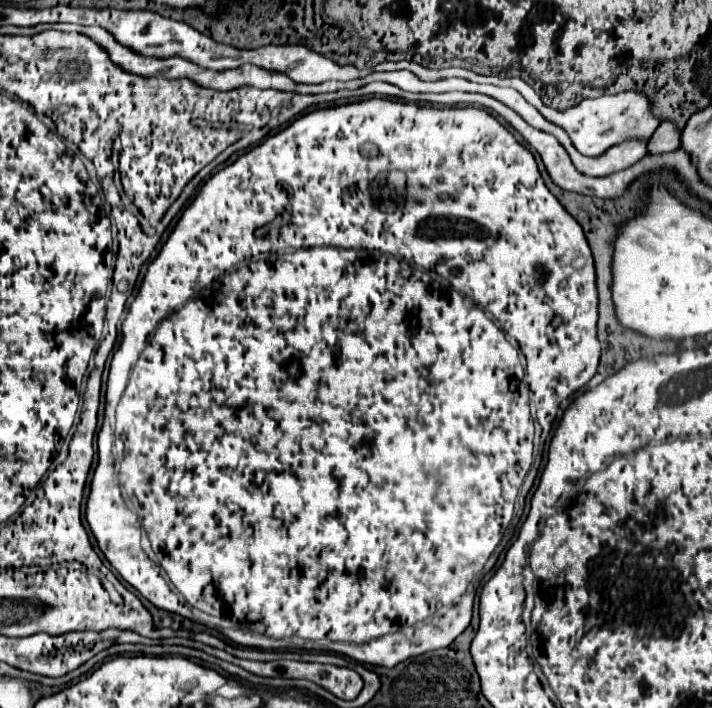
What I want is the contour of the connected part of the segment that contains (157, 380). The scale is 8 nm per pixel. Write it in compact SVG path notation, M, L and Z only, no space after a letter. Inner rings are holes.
M370 97L370 99L362 99L362 101L354 101L354 103L346 103L346 105L338 105L338 107L330 107L330 109L318 109L318 111L312 111L312 113L306 113L306 115L302 115L302 117L298 117L298 119L296 119L296 121L294 121L294 123L290 123L290 125L288 125L288 127L286 127L286 129L282 129L282 131L280 131L280 133L276 133L276 135L270 135L270 137L268 137L268 139L266 139L266 141L264 141L264 143L260 143L260 145L256 145L256 147L254 147L254 149L250 149L250 153L244 153L244 155L240 155L240 157L238 157L238 159L236 159L236 161L234 161L234 163L232 163L232 165L228 165L228 167L224 167L224 169L222 169L222 171L218 171L218 173L216 173L216 175L214 175L214 177L210 177L210 179L208 179L208 181L206 181L206 183L204 183L204 187L202 187L202 189L200 189L200 193L198 193L198 195L196 195L196 197L194 197L194 201L192 201L192 203L190 203L190 205L188 205L188 207L186 207L186 211L184 211L184 213L182 213L182 217L180 217L180 221L178 221L178 225L176 225L176 227L174 227L174 231L172 231L172 233L170 233L170 237L168 237L168 241L166 241L166 243L164 243L164 247L162 247L162 251L160 251L160 253L158 253L158 257L156 257L156 259L154 259L154 261L152 261L152 263L150 263L150 265L148 265L148 271L146 271L146 275L144 275L144 281L142 281L142 285L140 285L140 289L138 289L138 295L136 295L136 297L134 297L134 301L132 301L132 305L130 305L130 311L128 311L128 315L126 315L126 319L124 319L124 323L122 323L122 343L120 343L120 347L118 347L118 351L116 351L116 353L114 353L114 357L112 357L112 365L110 365L110 375L108 375L108 391L106 391L106 417L104 417L104 425L102 425L102 431L100 431L100 433L98 433L98 467L96 467L96 471L94 471L94 477L92 477L92 485L90 485L90 497L88 497L88 503L86 503L86 521L88 521L88 525L90 525L90 529L92 529L92 533L94 533L94 537L96 537L96 541L98 541L98 545L100 545L100 549L102 549L102 553L104 553L104 557L106 557L106 559L108 559L108 561L110 561L110 563L112 563L112 567L114 567L114 569L116 569L116 571L118 571L118 573L120 573L120 577L122 577L122 579L124 579L124 581L128 581L128 583L130 583L130 585L132 585L132 587L136 587L136 589L138 589L138 591L140 591L140 595L142 595L142 597L146 597L146 599L148 599L148 601L150 601L150 603L152 603L152 605L156 605L156 607L158 607L158 609L163 609L163 610L166 610L166 611L176 611L176 613L180 613L180 615L184 615L184 618L187 618L187 619L190 619L190 620L192 620L192 621L194 621L194 620L193 620L193 611L192 611L192 607L194 607L194 609L200 609L200 611L204 611L204 613L208 613L208 615L216 615L216 617L224 617L224 619L232 619L232 621L234 621L234 623L236 623L236 627L232 627L232 629L226 629L226 631L228 631L228 633L232 633L232 635L230 635L230 639L232 639L232 641L234 641L234 643L238 643L238 645L244 645L244 647L260 647L260 649L282 649L282 647L280 647L280 641L282 641L282 639L290 639L290 637L294 637L294 635L296 635L296 637L302 637L302 639L304 639L304 641L306 641L306 643L302 643L302 647L304 647L304 649L320 649L320 651L332 651L332 653L344 653L344 655L348 655L348 657L352 657L352 659L356 659L356 661L360 661L360 663L370 663L370 665L382 665L382 667L394 667L394 665L398 665L398 663L400 663L400 661L406 661L406 659L408 659L408 657L414 657L414 655L420 655L420 653L426 653L426 651L434 651L434 649L440 649L440 647L448 647L448 645L450 645L450 643L452 643L452 641L454 641L454 639L456 639L456 637L458 637L458 635L460 635L460 633L462 633L462 631L464 631L464 629L466 629L466 627L468 627L468 625L470 625L470 622L471 622L471 619L472 619L472 612L473 612L473 607L474 607L474 597L476 597L476 588L477 588L477 585L478 585L478 583L479 583L479 582L480 582L480 581L481 581L481 579L482 579L482 578L483 578L483 577L484 577L484 575L485 575L485 574L487 574L487 573L488 573L488 572L489 572L489 571L490 571L490 570L491 570L491 569L482 569L482 567L484 567L484 563L486 563L486 561L488 561L488 557L490 557L490 555L492 555L492 551L494 551L494 549L496 549L496 545L498 545L498 543L500 543L500 539L502 539L502 535L504 535L504 531L506 531L506 527L508 527L508 525L510 525L510 521L512 521L512 513L514 513L514 503L516 503L516 495L518 495L518 491L520 491L520 487L522 487L522 481L524 481L524 477L526 477L526 473L528 473L528 469L530 469L530 463L532 463L532 439L530 439L530 437L522 437L522 435L528 435L528 433L530 433L530 435L532 435L532 431L534 431L534 423L538 423L538 425L540 425L540 427L541 427L541 428L542 428L542 435L540 435L540 437L541 437L541 444L540 444L540 445L541 445L541 447L543 447L543 445L544 445L544 442L545 442L545 441L546 441L546 439L547 439L547 437L548 437L548 435L549 435L549 433L550 433L550 427L552 427L552 423L554 423L554 419L556 419L556 415L558 415L558 409L560 409L560 407L562 407L562 403L566 403L566 401L568 401L568 399L570 399L570 397L572 397L572 395L574 395L574 393L576 393L576 391L580 391L580 389L582 389L582 387L584 387L584 385L586 385L586 383L588 383L588 381L590 381L590 379L592 379L592 377L594 377L594 373L596 373L596 367L598 367L598 361L600 361L600 343L598 343L598 339L596 339L596 321L598 321L598 293L596 293L596 273L594 273L594 261L592 261L592 253L590 253L590 249L588 249L588 243L586 243L586 237L584 237L584 233L582 233L582 229L580 229L580 225L576 225L576 219L574 219L574 217L572 217L572 215L570 215L570 213L568 213L568 211L566 211L566 209L564 209L564 207L562 207L562 205L560 205L560 201L556 201L556 197L554 197L554 195L552 195L552 193L550 193L550 191L548 191L548 187L546 187L546 185L544 185L544 181L542 181L542 175L540 175L540 171L538 171L538 165L536 165L536 159L534 159L534 155L532 155L532 153L530 153L530 151L528 151L528 149L526 149L526 147L522 147L522 145L520 145L520 143L518 143L518 141L516 141L516 139L514 139L514 135L512 135L512 133L510 133L510 131L508 131L508 129L506 129L506 127L504 127L504 125L500 125L500 123L498 123L498 121L496 121L496 119L494 119L494 117L492 117L492 115L490 115L490 113L488 113L488 111L484 111L484 109L480 109L480 107L446 107L446 109L436 109L436 107L422 107L422 105L416 105L416 103L402 103L402 101L392 101L392 99L386 99L386 97ZM392 169L402 169L402 171L404 171L404 173L406 173L406 175L408 175L408 199L406 199L406 205L404 205L404 209L402 209L402 211L400 211L400 213L382 213L382 211L380 211L380 209L376 209L376 207L374 207L374 203L372 203L372 199L370 199L370 191L368 191L368 189L370 189L370 183L372 183L372 179L374 179L374 173L382 173L382 171L392 171ZM576 259L580 259L580 261L582 261L582 265L580 265L580 267L578 267L578 265L576 265L576 263L574 263L574 261L576 261ZM500 329L502 329L502 331L504 331L504 333L508 333L508 331L510 331L510 333L508 333L508 335L512 335L512 337L514 337L514 339L516 339L516 341L518 341L518 349L520 349L520 351L518 351L518 349L516 349L516 347L512 347L512 345L510 345L510 341L508 341L508 339L506 339L506 337L504 337L504 333L500 333ZM114 423L116 423L116 459L118 459L118 463L120 463L120 469L118 469L118 473L120 473L120 481L118 481L118 473L116 473L116 469L114 469L114 457L112 457L112 445L114 445ZM120 483L122 483L122 487L124 487L124 491L126 491L126 495L128 495L128 501L134 501L134 503L140 503L140 514L139 514L139 515L138 515L138 513L135 513L135 515L134 515L134 513L132 513L132 511L130 511L130 509L128 509L128 507L126 507L126 503L124 503L124 499L122 499L122 487L120 487ZM143 531L144 531L144 532L145 532L145 533L148 533L148 537L150 537L150 543L152 543L152 549L154 549L154 553L156 553L156 557L158 557L158 563L159 563L159 565L160 565L160 567L159 567L159 566L157 566L157 565L156 565L156 563L154 563L154 561L152 561L152 559L150 559L150 557L148 557L148 555L146 555L146 553L144 553L144 549L142 549L142 543L141 543L141 539L142 539L142 533L143 533Z

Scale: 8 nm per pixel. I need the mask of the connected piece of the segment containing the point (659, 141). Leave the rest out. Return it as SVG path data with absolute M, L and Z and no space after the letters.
M662 121L656 133L648 141L648 153L664 153L674 151L680 147L682 131L676 127L674 121Z

